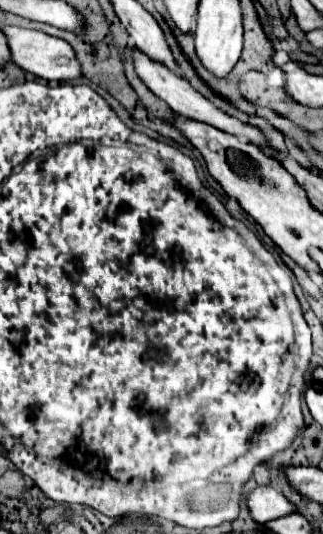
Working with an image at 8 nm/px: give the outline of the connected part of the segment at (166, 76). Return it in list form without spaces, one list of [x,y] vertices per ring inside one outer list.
[[[132,47],[132,59],[134,59],[134,69],[136,69],[136,75],[142,79],[142,83],[154,91],[154,95],[158,95],[162,101],[166,101],[166,105],[178,113],[178,115],[184,115],[188,119],[194,119],[194,121],[202,121],[202,123],[208,123],[216,129],[222,129],[224,133],[230,133],[230,135],[236,135],[238,139],[242,141],[254,141],[258,145],[262,145],[262,133],[256,129],[256,127],[250,127],[250,125],[244,125],[242,121],[218,111],[208,99],[204,99],[198,91],[194,91],[190,87],[190,83],[186,79],[182,79],[176,71],[170,71],[168,67],[162,67],[162,63],[146,57],[146,53],[138,51],[138,47]]]

